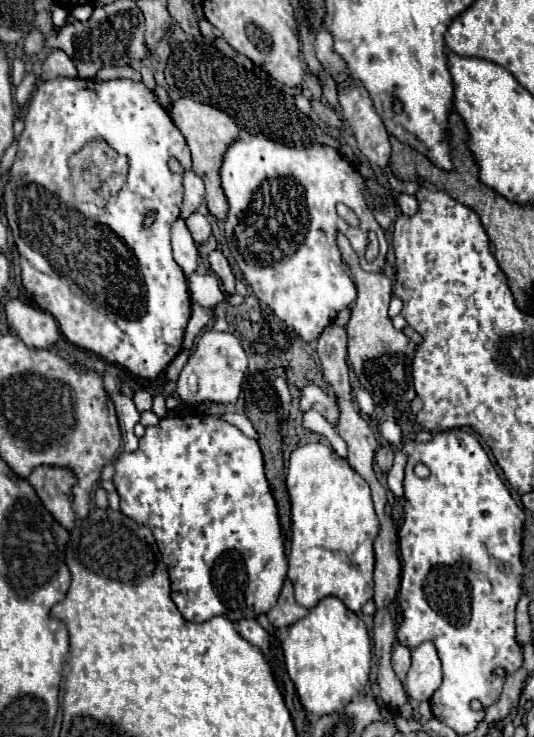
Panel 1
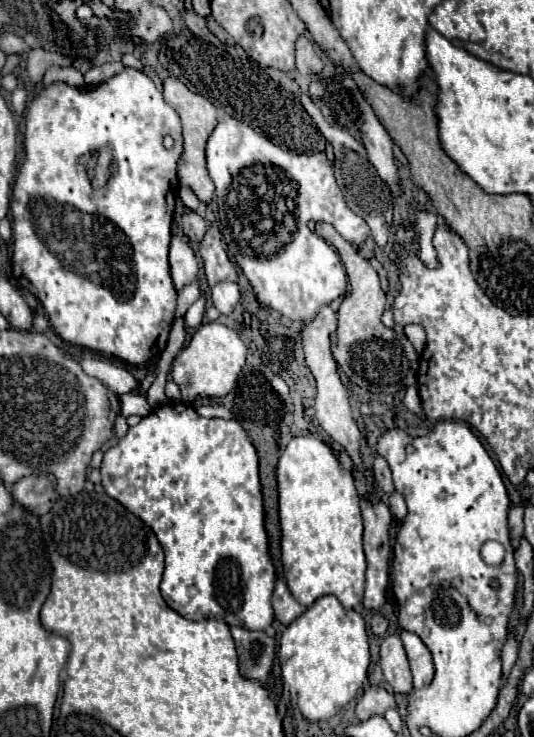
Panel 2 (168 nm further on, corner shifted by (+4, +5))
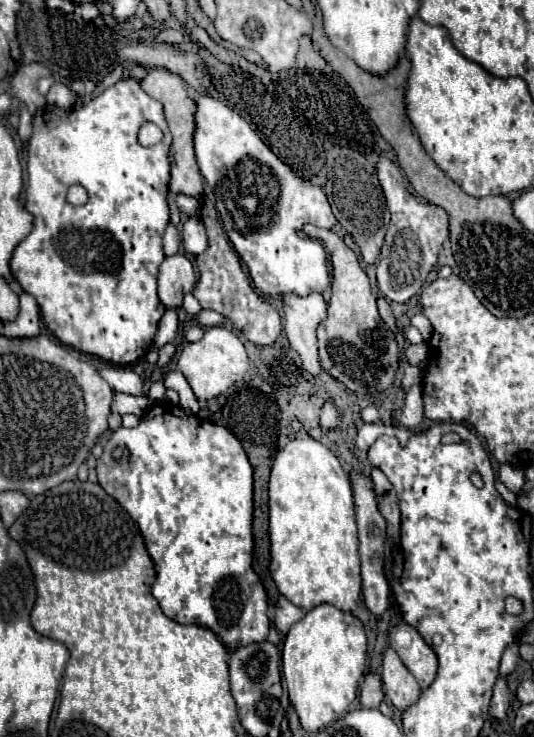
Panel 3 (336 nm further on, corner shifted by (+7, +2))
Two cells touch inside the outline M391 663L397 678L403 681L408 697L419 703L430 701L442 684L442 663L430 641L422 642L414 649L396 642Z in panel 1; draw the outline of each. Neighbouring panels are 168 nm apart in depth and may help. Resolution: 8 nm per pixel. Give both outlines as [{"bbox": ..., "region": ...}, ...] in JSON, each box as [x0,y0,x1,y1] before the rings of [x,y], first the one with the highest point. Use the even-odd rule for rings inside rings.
[{"bbox":[403,641,443,701],"region":[[[430,641],[422,642],[411,649],[412,661],[403,686],[408,697],[422,701],[430,701],[430,697],[442,684],[443,673],[440,657],[436,647]]]},{"bbox":[391,642,411,681],"region":[[[396,642],[392,650],[391,663],[392,668],[394,669],[394,672],[399,680],[403,681],[406,679],[411,666],[411,661],[411,648]]]}]

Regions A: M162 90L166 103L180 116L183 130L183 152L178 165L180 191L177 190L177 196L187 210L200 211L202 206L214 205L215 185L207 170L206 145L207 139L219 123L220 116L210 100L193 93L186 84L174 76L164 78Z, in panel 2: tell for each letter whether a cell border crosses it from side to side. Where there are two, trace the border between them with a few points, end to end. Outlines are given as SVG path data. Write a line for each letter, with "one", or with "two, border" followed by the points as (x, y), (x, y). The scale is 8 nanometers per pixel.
A: two, border (179, 186), (186, 185), (202, 205)

